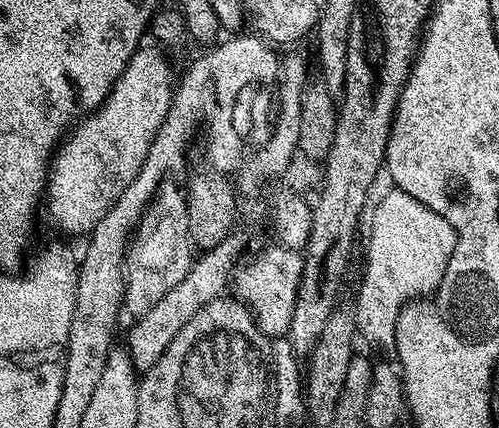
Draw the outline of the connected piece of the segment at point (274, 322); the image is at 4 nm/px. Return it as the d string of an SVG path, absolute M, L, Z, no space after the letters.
M279 244L266 246L259 254L245 259L237 267L232 277L232 290L238 301L245 302L254 316L254 322L273 340L289 335L292 324L292 312L296 304L296 292L302 279L303 255L297 250Z

